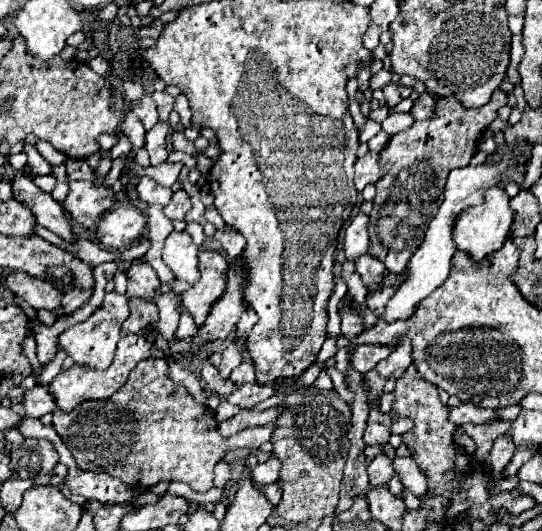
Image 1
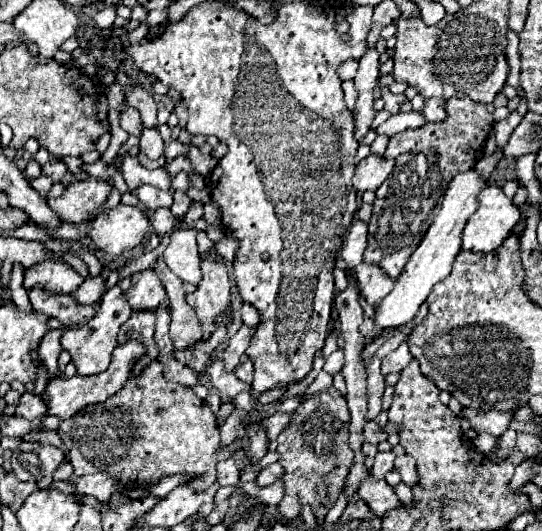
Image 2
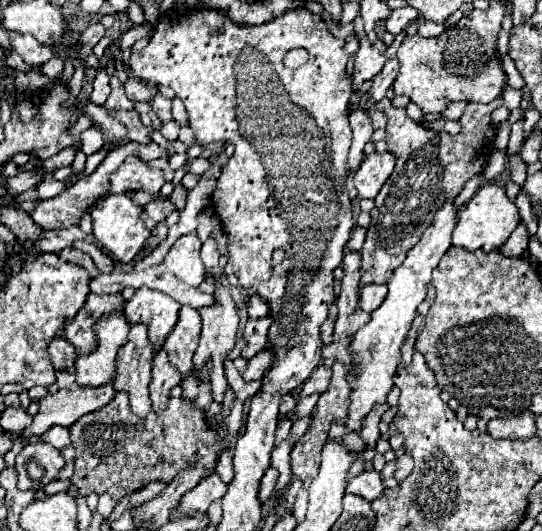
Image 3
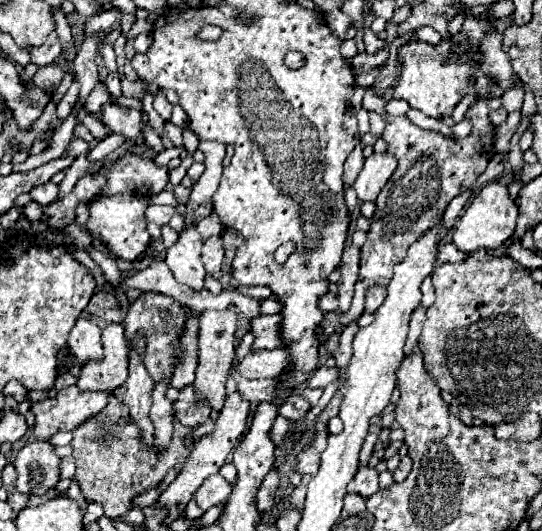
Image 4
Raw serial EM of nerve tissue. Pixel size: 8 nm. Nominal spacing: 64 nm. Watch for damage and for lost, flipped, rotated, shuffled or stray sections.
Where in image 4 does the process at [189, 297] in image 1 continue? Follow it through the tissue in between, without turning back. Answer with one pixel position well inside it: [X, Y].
[216, 351]

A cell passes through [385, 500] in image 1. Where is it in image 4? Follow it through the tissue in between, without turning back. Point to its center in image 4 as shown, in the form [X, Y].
[367, 482]

